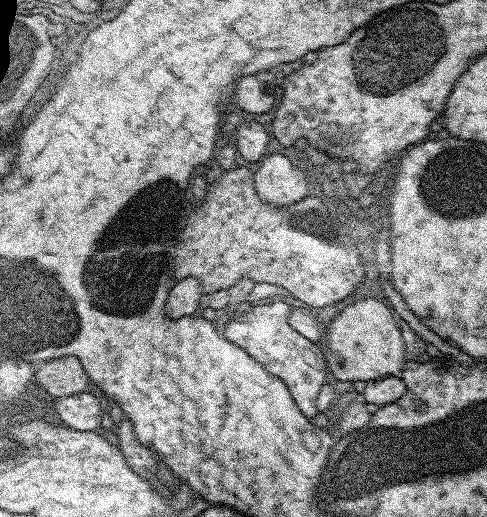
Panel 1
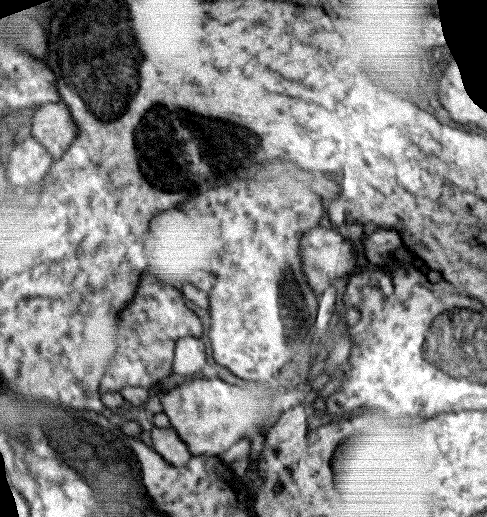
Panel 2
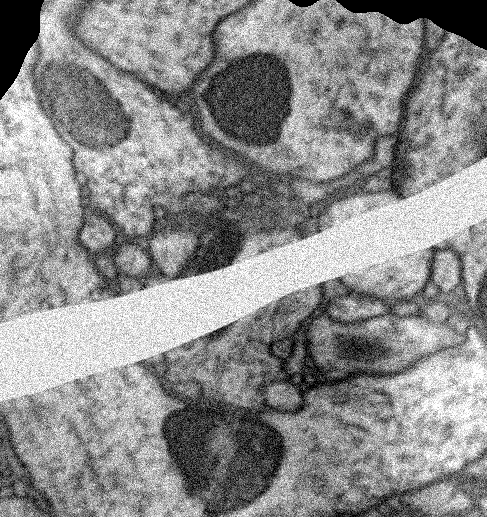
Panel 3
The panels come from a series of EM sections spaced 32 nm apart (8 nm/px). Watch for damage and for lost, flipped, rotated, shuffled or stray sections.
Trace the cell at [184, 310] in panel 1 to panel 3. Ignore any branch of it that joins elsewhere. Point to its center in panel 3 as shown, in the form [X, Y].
[284, 396]

